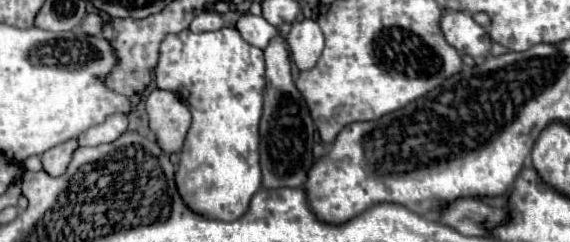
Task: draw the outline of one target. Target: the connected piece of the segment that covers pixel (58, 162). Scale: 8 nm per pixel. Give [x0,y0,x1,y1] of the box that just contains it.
[41,139,77,175]

